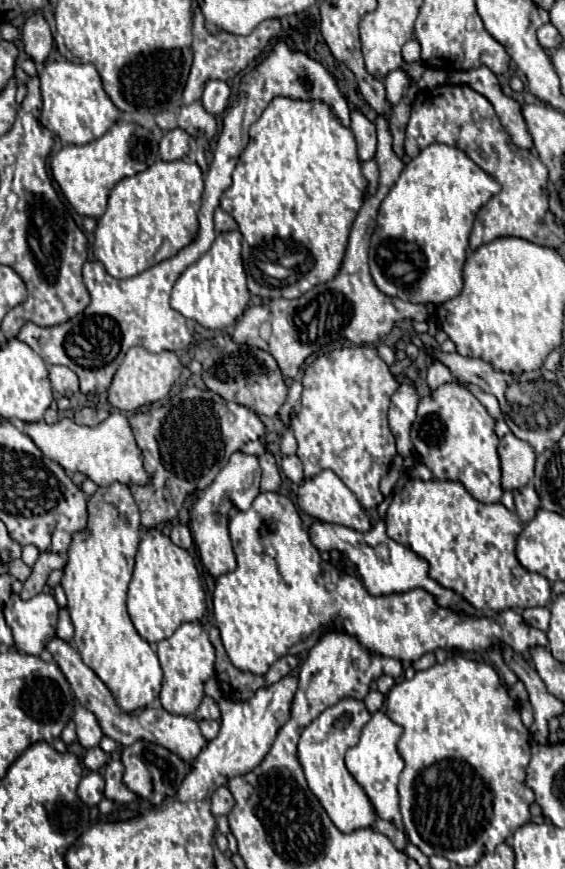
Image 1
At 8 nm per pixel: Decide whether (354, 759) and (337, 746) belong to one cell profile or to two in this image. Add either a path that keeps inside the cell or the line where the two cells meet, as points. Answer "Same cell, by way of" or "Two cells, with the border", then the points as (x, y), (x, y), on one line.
Two cells, with the border (372, 715), (367, 725), (362, 729), (359, 743), (347, 750), (344, 763), (347, 766), (347, 770), (353, 775), (353, 778), (363, 787), (375, 810)

